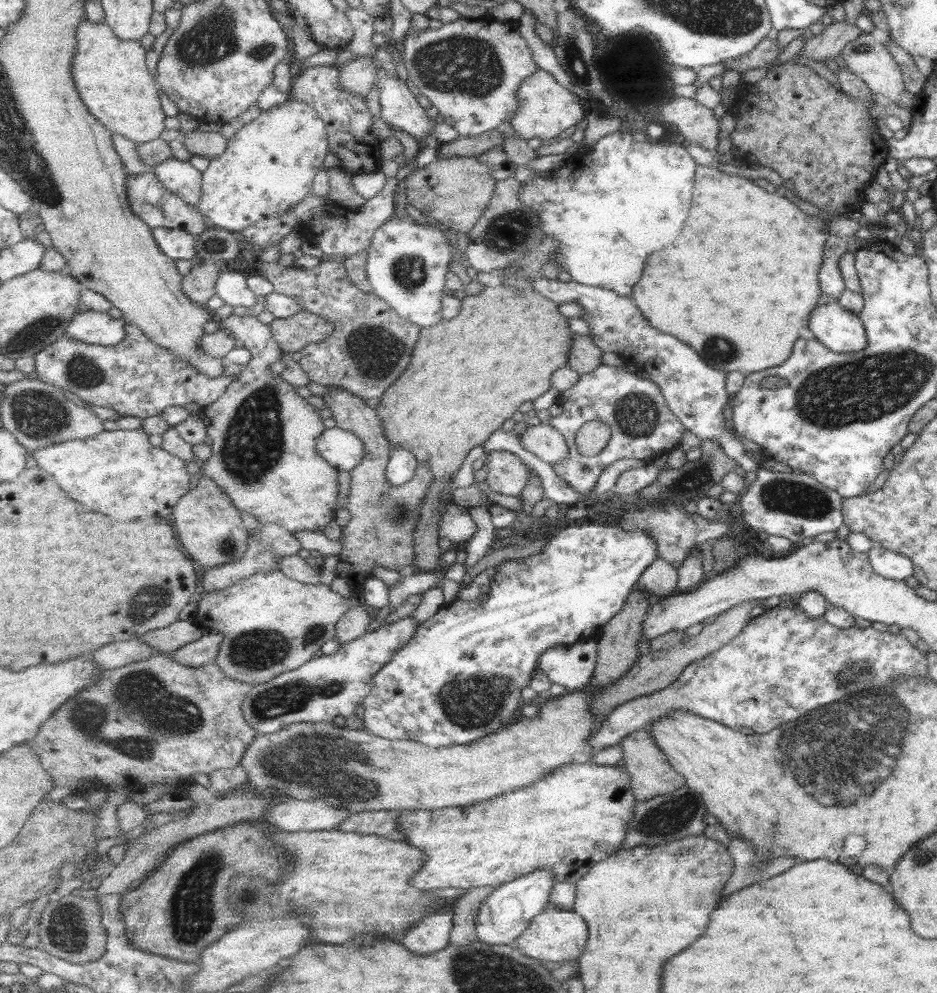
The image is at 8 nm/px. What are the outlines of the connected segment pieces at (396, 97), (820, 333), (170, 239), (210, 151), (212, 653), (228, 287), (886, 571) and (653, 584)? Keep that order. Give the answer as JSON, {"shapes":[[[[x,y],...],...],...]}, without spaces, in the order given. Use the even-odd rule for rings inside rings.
{"shapes":[[[[379,66],[378,85],[381,86],[381,108],[383,119],[394,130],[407,132],[421,143],[434,132],[435,126],[430,120],[433,110],[428,110],[418,102],[418,98],[406,81],[390,75]]],[[[836,301],[819,304],[809,312],[808,326],[828,350],[837,354],[862,352],[868,344],[861,318]]],[[[160,227],[154,229],[158,244],[162,250],[176,260],[198,259],[196,235],[186,229]]],[[[196,129],[182,135],[187,149],[193,155],[202,155],[208,158],[216,158],[228,152],[230,140],[219,132],[204,132]]],[[[210,630],[200,640],[178,649],[172,656],[185,665],[194,667],[210,665],[217,662],[224,640],[226,635],[223,632]]],[[[227,269],[221,272],[217,282],[217,294],[232,307],[250,307],[258,304],[258,294],[250,288],[248,273]]],[[[871,546],[867,555],[876,574],[890,580],[903,580],[908,576],[914,576],[914,565],[907,556],[883,546]]],[[[658,557],[645,574],[642,575],[640,587],[650,594],[669,597],[679,590],[680,573],[669,560]]]]}

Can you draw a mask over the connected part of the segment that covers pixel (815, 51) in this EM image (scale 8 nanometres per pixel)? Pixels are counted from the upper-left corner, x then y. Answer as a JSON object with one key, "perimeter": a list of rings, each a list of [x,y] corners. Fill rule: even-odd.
{"perimeter":[[[834,21],[826,25],[820,34],[806,40],[801,55],[822,63],[828,58],[839,60],[841,50],[862,32],[855,23]]]}

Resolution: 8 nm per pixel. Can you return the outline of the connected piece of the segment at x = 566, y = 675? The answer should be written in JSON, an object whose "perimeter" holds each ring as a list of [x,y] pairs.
{"perimeter":[[[582,641],[560,645],[547,650],[539,668],[556,684],[566,685],[569,691],[587,688],[599,665],[600,641]]]}

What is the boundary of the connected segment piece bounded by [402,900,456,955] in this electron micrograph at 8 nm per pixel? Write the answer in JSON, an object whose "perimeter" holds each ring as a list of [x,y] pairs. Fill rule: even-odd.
{"perimeter":[[[456,900],[446,905],[403,936],[404,945],[418,955],[430,955],[450,947],[451,934],[455,927]]]}

